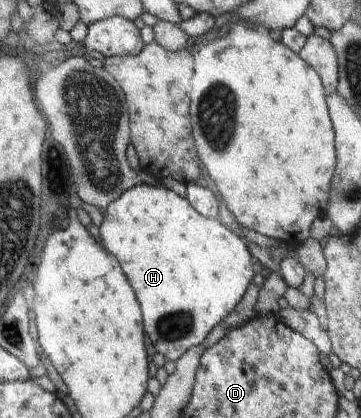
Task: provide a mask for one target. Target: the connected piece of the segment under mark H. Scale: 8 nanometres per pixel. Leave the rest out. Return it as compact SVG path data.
M139 184L122 193L106 207L96 237L118 259L140 303L145 333L156 351L169 361L176 362L187 350L203 344L215 325L235 309L255 275L254 258L241 236L217 219L203 217L187 198L165 186Z

